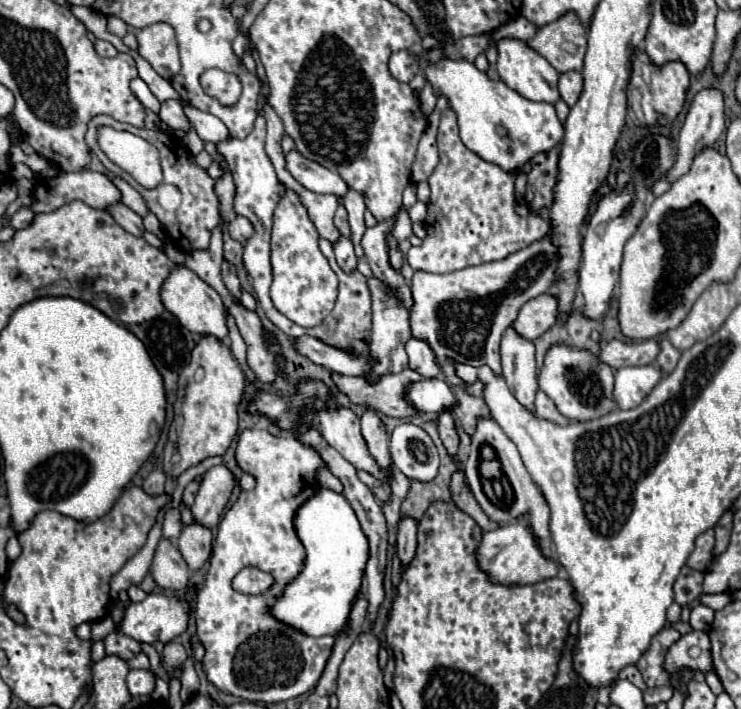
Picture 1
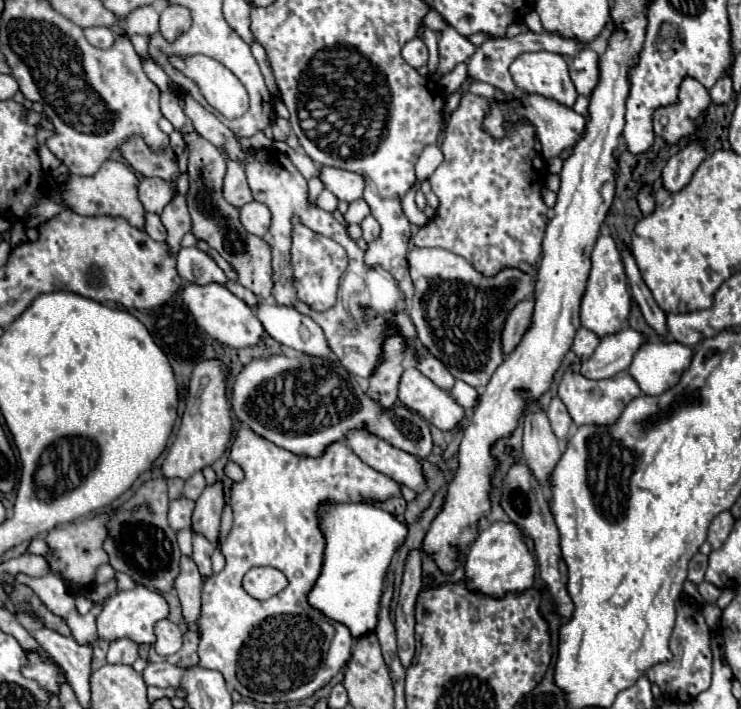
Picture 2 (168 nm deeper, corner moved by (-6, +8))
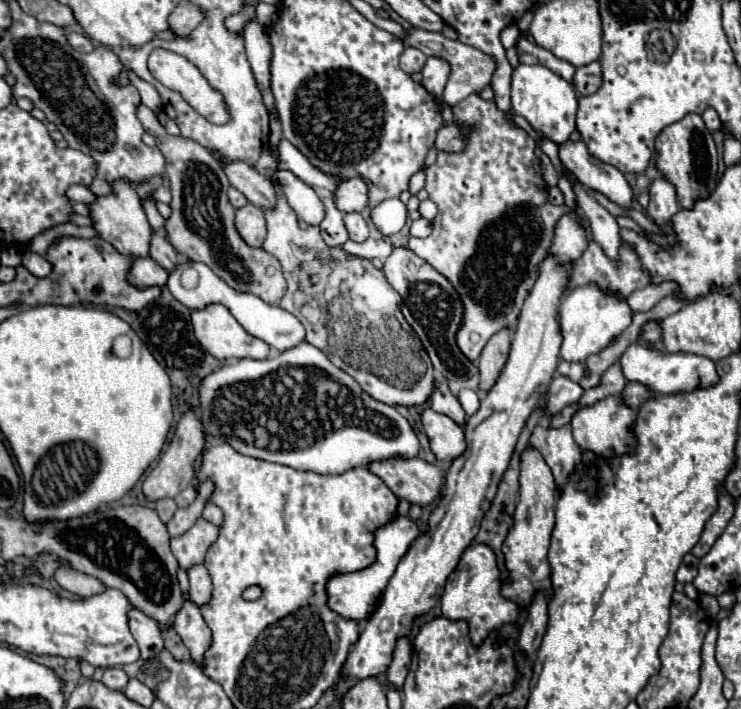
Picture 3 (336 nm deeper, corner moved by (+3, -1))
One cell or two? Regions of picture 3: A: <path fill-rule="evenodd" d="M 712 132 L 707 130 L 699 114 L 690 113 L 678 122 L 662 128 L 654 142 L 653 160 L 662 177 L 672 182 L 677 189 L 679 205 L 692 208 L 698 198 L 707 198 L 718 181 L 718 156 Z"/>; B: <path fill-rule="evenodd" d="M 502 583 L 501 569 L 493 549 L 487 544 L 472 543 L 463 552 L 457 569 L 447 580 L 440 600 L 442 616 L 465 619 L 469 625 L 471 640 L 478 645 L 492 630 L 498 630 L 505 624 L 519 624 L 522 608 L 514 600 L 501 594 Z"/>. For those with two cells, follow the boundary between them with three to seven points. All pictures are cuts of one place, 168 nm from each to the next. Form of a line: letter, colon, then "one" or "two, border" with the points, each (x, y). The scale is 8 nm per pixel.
A: one
B: one

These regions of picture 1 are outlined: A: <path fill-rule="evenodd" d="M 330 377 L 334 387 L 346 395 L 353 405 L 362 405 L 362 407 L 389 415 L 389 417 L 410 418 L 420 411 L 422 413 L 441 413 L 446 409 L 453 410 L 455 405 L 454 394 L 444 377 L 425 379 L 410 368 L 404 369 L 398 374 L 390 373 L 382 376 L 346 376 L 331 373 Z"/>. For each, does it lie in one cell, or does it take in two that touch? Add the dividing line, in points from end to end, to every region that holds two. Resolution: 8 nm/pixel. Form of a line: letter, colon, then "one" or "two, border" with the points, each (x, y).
A: two, border (423, 378), (412, 380), (403, 390), (403, 398), (417, 412)

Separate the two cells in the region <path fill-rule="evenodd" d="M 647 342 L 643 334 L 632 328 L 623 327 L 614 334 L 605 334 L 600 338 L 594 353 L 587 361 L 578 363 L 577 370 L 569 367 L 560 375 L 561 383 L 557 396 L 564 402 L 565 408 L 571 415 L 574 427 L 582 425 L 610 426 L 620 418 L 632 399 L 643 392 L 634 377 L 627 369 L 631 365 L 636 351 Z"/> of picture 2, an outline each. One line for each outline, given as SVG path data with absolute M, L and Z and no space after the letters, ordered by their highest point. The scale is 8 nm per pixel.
M623 327L614 334L600 338L594 353L587 361L578 363L577 370L587 379L601 381L627 372L636 351L647 342L643 334Z
M569 367L560 375L561 383L557 389L557 396L564 402L565 408L571 415L574 427L582 425L610 426L620 418L632 399L639 397L643 392L634 377L628 372L620 372L615 377L602 379L601 381L590 380L580 375L574 367Z

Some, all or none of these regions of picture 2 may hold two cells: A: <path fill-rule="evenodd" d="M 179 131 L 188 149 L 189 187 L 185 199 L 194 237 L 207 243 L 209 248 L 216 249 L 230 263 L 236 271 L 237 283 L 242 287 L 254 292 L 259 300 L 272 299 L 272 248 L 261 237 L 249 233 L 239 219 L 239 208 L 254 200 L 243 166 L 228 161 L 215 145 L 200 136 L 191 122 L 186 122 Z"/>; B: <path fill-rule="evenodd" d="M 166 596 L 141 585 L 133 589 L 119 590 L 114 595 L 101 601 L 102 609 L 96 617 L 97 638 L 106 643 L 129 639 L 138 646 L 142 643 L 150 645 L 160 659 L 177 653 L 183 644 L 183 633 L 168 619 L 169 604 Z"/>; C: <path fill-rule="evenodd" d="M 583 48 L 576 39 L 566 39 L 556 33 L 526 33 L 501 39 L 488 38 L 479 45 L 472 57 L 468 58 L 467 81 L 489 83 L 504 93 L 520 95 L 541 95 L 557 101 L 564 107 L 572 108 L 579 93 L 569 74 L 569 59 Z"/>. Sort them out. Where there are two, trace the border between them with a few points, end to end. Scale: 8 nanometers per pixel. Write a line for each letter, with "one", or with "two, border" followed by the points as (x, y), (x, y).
A: two, border (228, 161), (223, 179), (222, 194), (230, 203), (238, 208)
B: two, border (167, 618), (160, 619), (153, 626), (155, 640), (152, 646)
C: two, border (568, 59), (557, 52), (522, 52), (508, 67), (509, 73), (519, 92)

